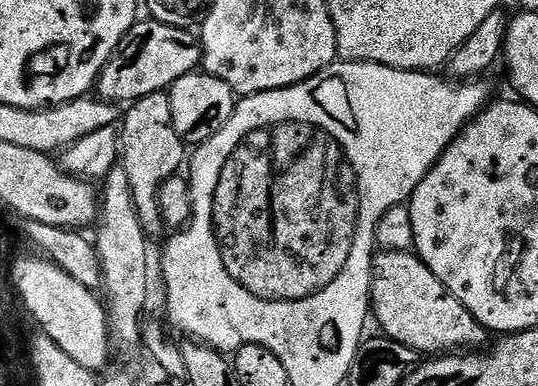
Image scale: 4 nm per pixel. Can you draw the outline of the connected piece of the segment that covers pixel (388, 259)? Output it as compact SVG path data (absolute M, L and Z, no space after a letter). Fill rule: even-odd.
M381 250L375 256L370 311L375 322L376 319L380 322L380 327L384 330L381 332L387 338L406 345L411 351L424 357L439 357L445 353L459 352L461 349L480 349L490 339L490 332L472 316L470 309L466 309L466 305L462 305L462 301L458 301L458 297L454 297L454 293L450 293L450 289L446 289L446 285L442 285L442 281L438 281L438 277L430 273L420 256L411 250Z

